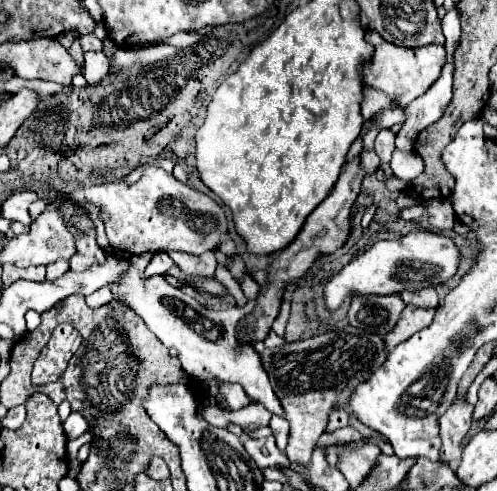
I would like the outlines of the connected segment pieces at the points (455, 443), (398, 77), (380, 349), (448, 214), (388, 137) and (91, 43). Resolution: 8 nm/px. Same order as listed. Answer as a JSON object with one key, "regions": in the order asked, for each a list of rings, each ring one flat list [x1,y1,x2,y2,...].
{"regions":[[[454,402,450,410,440,418,440,438,442,438,442,450,440,450,440,462,442,464,456,464,462,452,462,440,468,434,472,424,472,406]],[[368,30,366,42,374,44,376,52,372,56,372,64,364,70,364,80,370,88,382,90,398,108,406,108,412,100,422,96,440,76,444,62,446,62,446,50,440,44,428,44,422,48,404,48,386,42,378,32]],[[350,326,342,330,328,330,308,340,286,342,278,348,264,348,262,342,252,342,252,348,260,354,272,388,288,414,288,460,304,468,308,468,312,450,326,430,330,412,346,408,356,386,366,382,374,370,384,366,388,356,384,340,378,334,358,334,358,330]],[[438,198,438,200,430,200,426,202,426,208,430,212,430,224,438,230,448,230,448,228,454,228,456,224,456,214,454,214,454,208,448,200,444,198]],[[384,128,384,130,378,132,376,144,374,144,374,152,376,152,378,158,382,160,382,164,390,164,390,160,392,160,394,138,396,138,396,134,394,134,390,128]],[[86,34,80,38,80,46,84,52,88,52,88,50,98,52,98,50,102,50,102,40,98,40,94,34]]]}

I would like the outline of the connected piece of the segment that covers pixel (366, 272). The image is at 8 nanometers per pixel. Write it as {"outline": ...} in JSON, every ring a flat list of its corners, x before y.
{"outline":[[412,232,400,240,380,240,364,254,350,260,336,276,324,286,324,304,328,312,336,312,346,298,352,296,390,296,404,290,418,292,426,286,446,282,456,274,460,252,456,244,434,232]]}

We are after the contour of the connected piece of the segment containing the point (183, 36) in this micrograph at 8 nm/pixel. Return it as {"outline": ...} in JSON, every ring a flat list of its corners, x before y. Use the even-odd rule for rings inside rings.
{"outline":[[179,32,178,34,171,36,170,38,168,38,168,40,165,40,162,43,173,45,180,50,184,50,190,46,193,46,194,44,197,44,202,37,203,35,200,33]]}

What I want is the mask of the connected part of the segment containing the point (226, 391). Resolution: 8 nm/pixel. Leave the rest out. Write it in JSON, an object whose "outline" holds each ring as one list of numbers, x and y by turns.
{"outline":[[220,384,218,396,220,396,222,400,226,400,226,404,228,404,232,410,238,410,238,408,242,408,242,406,246,406,246,404,252,402,252,400,244,394,244,390,242,390,240,384]]}

